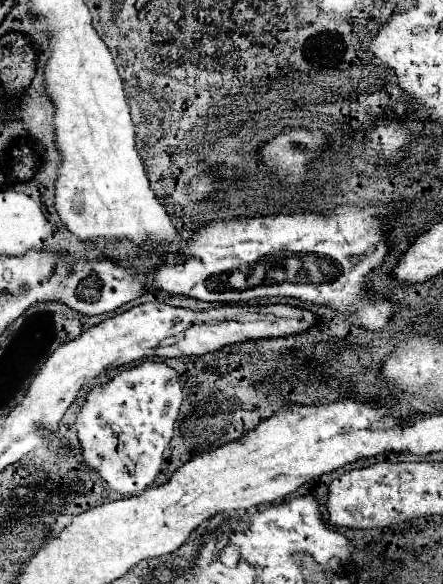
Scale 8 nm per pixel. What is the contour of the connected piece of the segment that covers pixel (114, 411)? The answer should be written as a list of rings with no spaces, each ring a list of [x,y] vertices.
[[[143,361],[103,385],[93,387],[77,413],[75,427],[85,461],[99,471],[117,493],[135,496],[157,479],[163,451],[173,437],[175,419],[183,401],[181,379],[175,369],[159,361]]]

